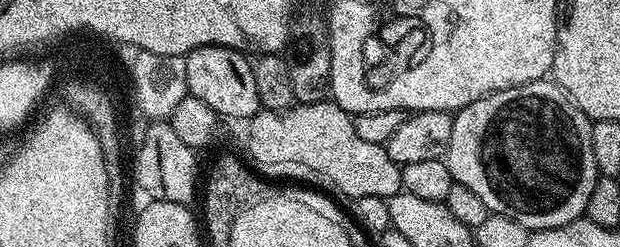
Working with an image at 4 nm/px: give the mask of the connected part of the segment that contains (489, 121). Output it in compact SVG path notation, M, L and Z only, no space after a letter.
M552 79L531 81L478 99L452 118L446 158L455 184L470 187L486 203L489 213L518 219L529 231L562 227L587 214L590 195L598 180L594 150L590 147L592 122Z

